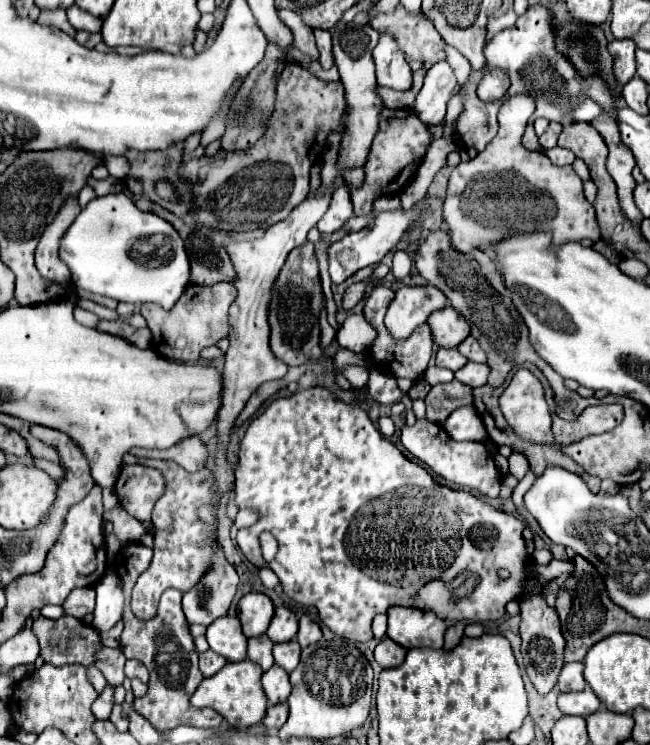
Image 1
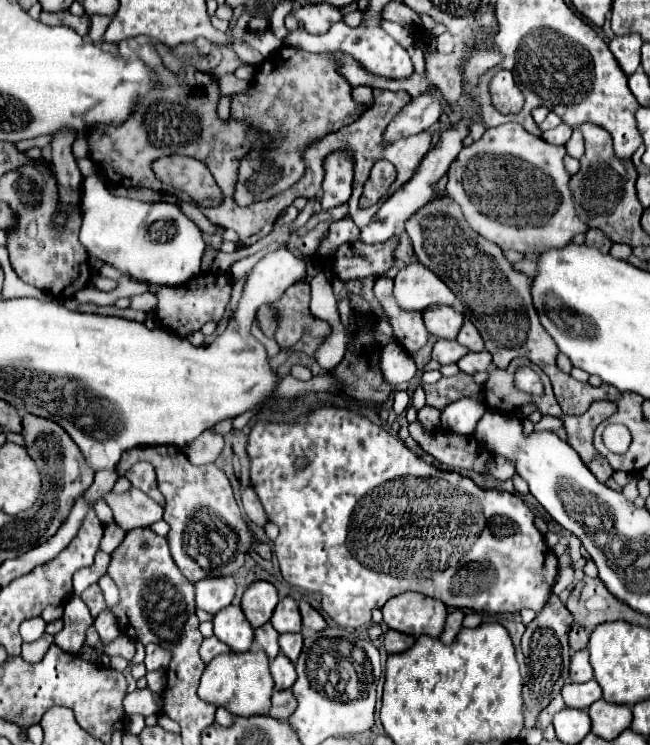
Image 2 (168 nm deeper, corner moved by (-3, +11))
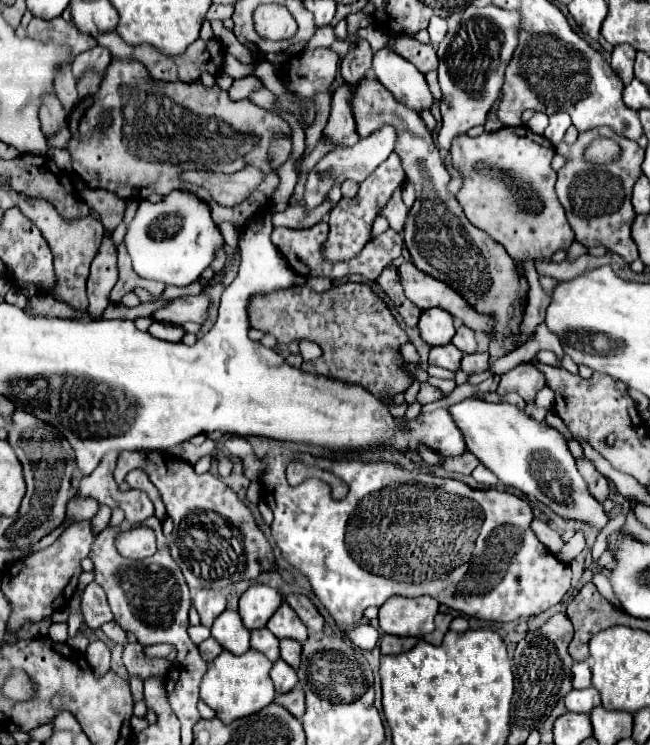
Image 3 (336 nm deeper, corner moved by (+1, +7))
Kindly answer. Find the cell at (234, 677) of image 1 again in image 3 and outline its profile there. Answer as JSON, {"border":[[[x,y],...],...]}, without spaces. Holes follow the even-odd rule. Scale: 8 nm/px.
{"border":[[[250,649],[244,655],[234,655],[230,651],[222,651],[220,657],[216,657],[210,665],[208,671],[202,679],[200,685],[200,697],[206,701],[208,707],[212,707],[216,711],[216,717],[224,723],[232,723],[240,717],[252,715],[260,709],[264,709],[266,705],[270,705],[276,697],[274,691],[274,683],[270,679],[270,669],[272,669],[272,661]]]}

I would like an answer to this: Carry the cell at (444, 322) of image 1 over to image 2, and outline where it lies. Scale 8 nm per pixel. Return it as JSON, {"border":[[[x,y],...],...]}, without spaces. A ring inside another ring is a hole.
{"border":[[[430,307],[424,311],[424,323],[428,331],[436,337],[456,339],[458,331],[462,329],[464,315],[454,307]]]}

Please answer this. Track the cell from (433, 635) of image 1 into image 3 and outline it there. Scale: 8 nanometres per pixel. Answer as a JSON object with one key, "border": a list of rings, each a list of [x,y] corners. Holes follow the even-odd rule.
{"border":[[[422,595],[418,599],[390,597],[380,607],[380,629],[398,637],[424,637],[434,631],[438,601]]]}

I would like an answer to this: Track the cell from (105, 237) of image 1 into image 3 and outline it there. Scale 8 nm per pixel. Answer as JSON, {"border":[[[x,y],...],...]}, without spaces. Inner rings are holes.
{"border":[[[178,189],[164,195],[158,203],[140,203],[134,221],[126,231],[126,249],[132,257],[134,271],[144,279],[162,281],[166,285],[194,283],[224,245],[222,233],[212,221],[210,207],[194,193]]]}

